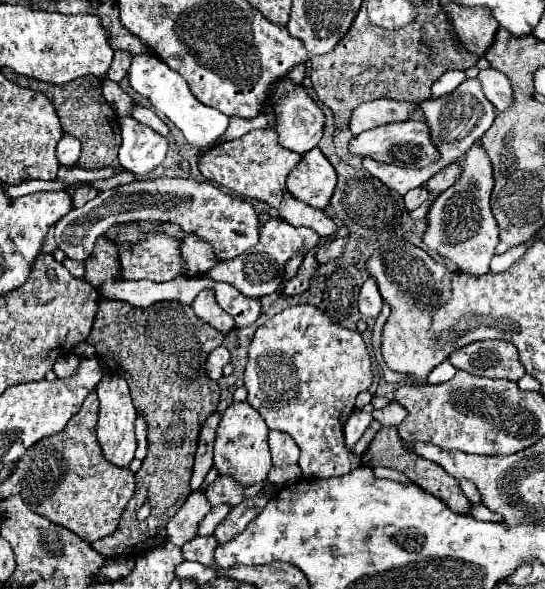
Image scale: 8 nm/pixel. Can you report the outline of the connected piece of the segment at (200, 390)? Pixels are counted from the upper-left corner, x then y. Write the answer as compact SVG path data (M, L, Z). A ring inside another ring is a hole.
M100 298L92 332L86 338L90 344L96 346L96 352L100 360L104 362L104 368L108 370L108 374L120 376L128 382L132 402L136 410L146 416L146 422L148 422L148 454L142 462L142 468L136 472L134 496L126 504L126 510L122 512L118 528L110 536L104 536L92 544L94 550L106 558L110 556L138 558L146 550L154 550L166 542L166 522L180 510L180 506L186 502L186 498L192 492L190 478L192 478L194 452L196 452L200 426L218 408L218 398L220 398L220 388L216 382L212 382L206 376L204 362L206 362L206 356L214 348L222 346L224 336L218 334L218 330L214 330L206 322L202 322L202 318L198 318L188 304L162 300L160 314L150 316L150 310L152 308L136 308L122 300ZM144 504L150 504L150 516L144 522L138 522L136 514Z

